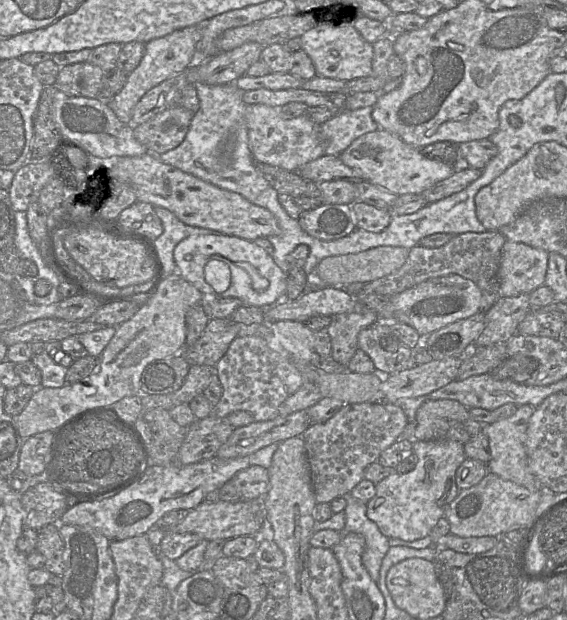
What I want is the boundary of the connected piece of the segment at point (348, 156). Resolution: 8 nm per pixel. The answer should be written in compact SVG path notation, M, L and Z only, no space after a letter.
M377 129L355 139L339 158L345 165L359 171L360 179L381 186L398 196L421 194L456 171L454 166L425 157L419 149L383 129Z

